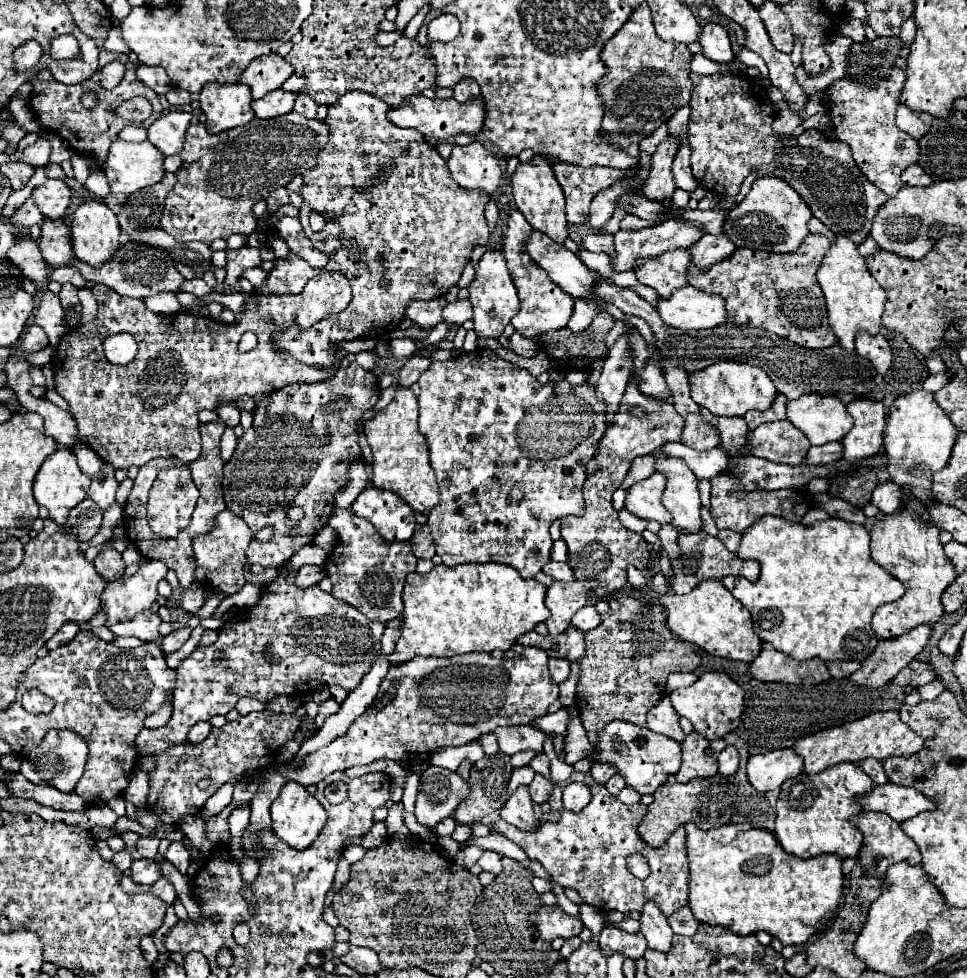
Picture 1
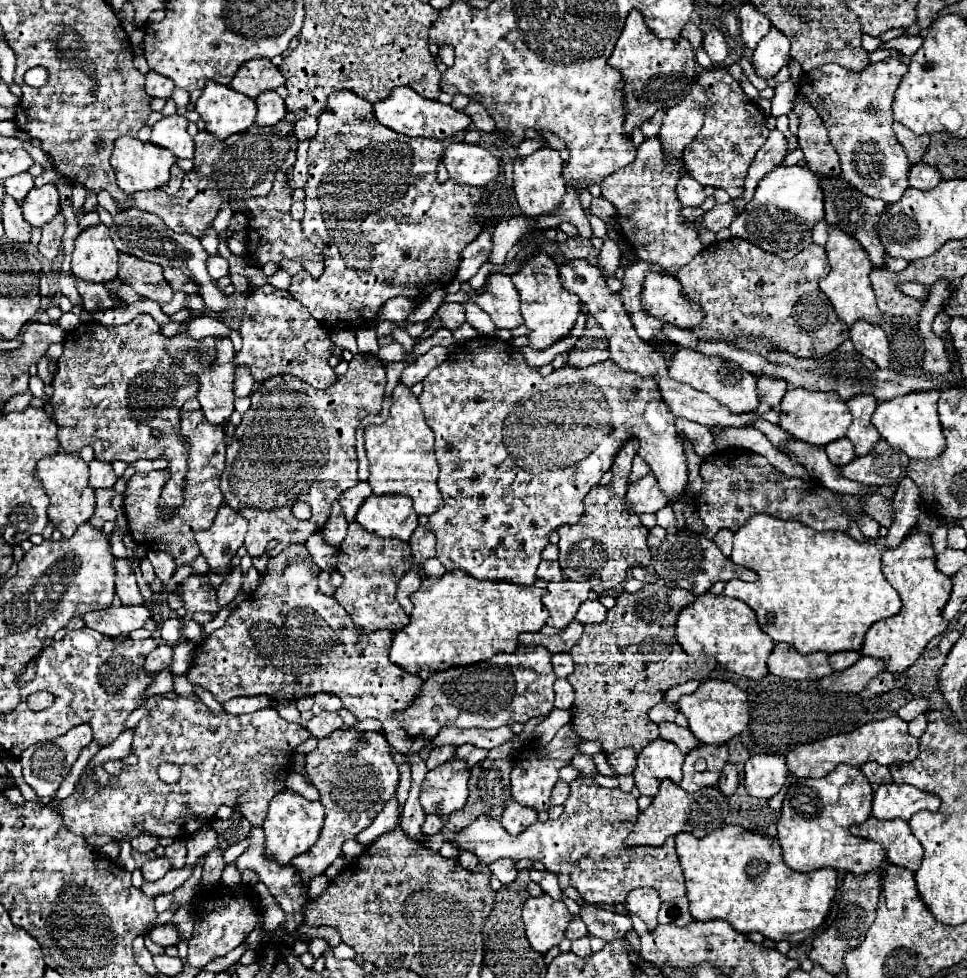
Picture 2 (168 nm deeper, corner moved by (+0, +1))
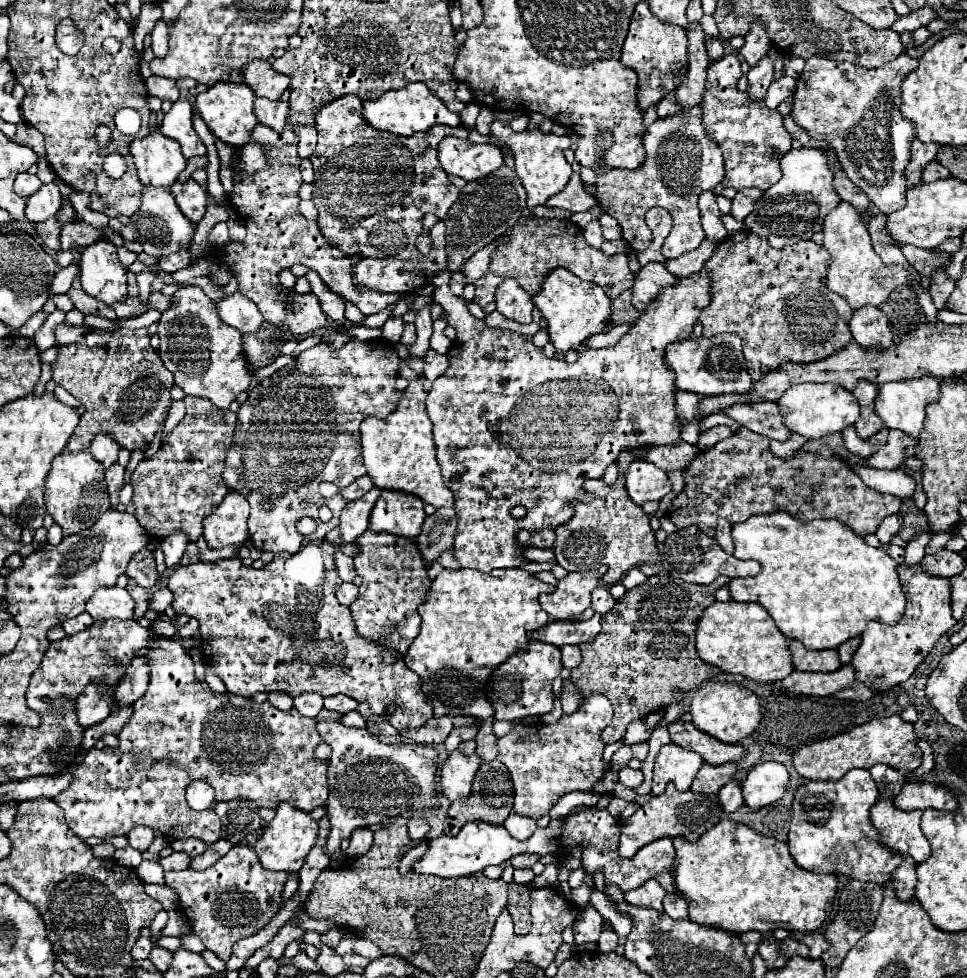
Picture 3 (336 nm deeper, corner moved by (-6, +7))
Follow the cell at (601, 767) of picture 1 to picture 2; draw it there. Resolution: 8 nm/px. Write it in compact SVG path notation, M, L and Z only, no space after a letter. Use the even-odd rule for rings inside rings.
M621 748L621 750L615 750L613 754L609 754L607 760L617 774L633 774L635 764L637 764L637 752L631 748L625 748L625 750Z

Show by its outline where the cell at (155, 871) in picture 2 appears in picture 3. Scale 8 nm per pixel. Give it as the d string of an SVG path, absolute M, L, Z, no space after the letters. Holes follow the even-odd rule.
M173 852L167 858L159 858L159 864L163 866L163 870L185 870L189 868L189 854L185 852Z

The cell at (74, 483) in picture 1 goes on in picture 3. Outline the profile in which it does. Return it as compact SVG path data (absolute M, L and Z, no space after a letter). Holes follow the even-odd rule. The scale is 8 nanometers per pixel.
M61 452L53 458L53 468L45 486L45 504L47 512L63 528L65 536L93 526L93 522L97 522L97 518L111 508L103 472L103 466L89 452Z

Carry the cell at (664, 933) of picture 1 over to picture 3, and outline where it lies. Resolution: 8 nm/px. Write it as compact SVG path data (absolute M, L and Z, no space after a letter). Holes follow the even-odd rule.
M647 880L643 886L631 890L625 894L625 902L631 906L643 906L643 908L653 908L659 914L663 912L663 898L665 890L659 886L657 880Z

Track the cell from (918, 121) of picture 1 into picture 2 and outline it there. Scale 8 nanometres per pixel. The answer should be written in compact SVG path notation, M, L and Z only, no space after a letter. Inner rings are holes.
M899 122L893 124L893 132L895 132L897 140L901 142L901 146L905 148L905 152L907 152L907 156L909 156L909 164L913 166L913 164L921 162L927 146L929 146L929 136L927 136L927 134L915 136L909 128L905 128L905 126L899 124Z

